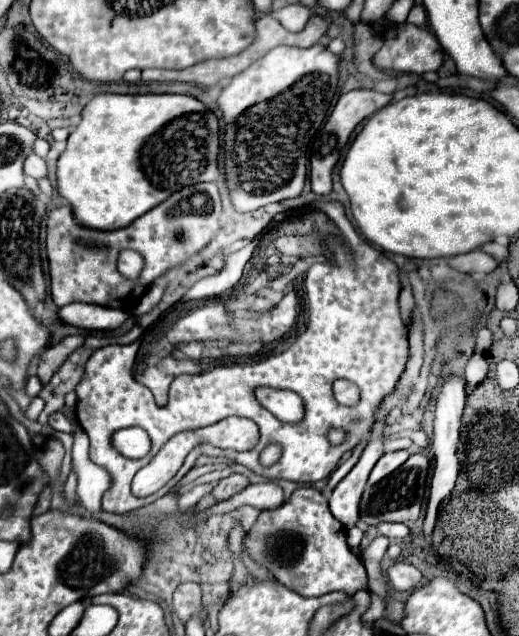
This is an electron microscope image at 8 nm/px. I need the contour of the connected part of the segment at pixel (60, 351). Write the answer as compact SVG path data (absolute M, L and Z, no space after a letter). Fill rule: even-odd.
M72 335L72 337L66 337L62 343L50 347L44 351L42 355L42 361L38 365L38 377L44 385L50 383L54 371L60 367L60 363L66 359L66 355L70 355L72 351L76 351L80 345L84 345L84 335Z

